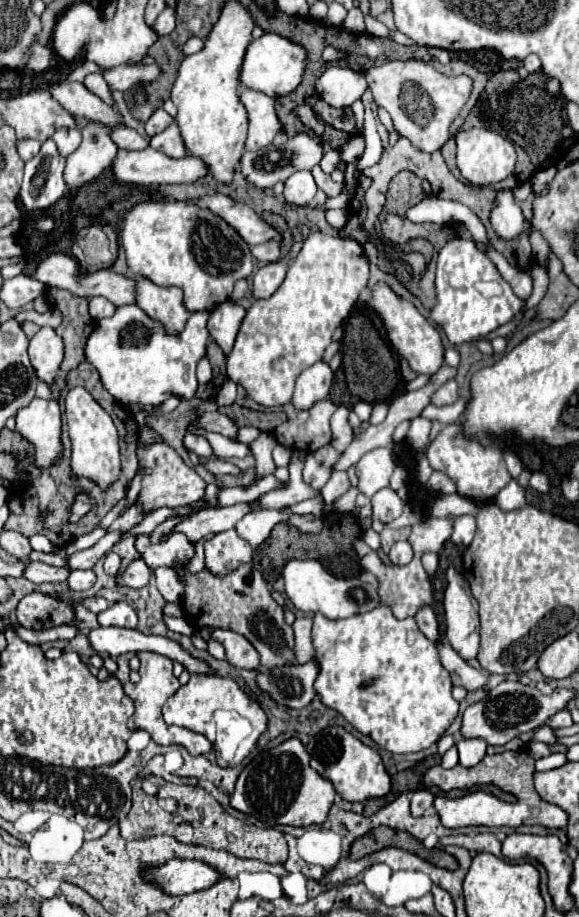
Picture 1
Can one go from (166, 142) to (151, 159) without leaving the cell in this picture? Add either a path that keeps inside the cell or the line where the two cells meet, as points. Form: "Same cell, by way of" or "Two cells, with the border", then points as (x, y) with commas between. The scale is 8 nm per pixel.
Two cells, with the border (150, 145), (153, 148), (155, 148), (155, 150), (160, 150), (161, 152), (164, 152), (167, 156), (170, 156), (171, 158), (179, 159), (187, 155)

